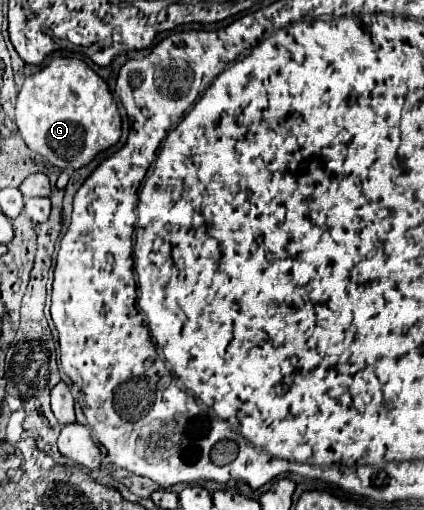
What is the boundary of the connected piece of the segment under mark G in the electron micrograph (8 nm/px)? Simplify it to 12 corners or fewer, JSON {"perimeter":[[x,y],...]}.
{"perimeter":[[54,57],[16,103],[24,143],[58,169],[114,147],[122,119],[80,59]]}

